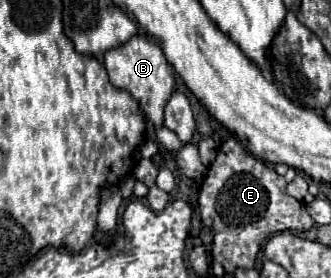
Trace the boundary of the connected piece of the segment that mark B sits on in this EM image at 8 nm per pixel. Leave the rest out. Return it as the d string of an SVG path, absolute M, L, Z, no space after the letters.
M133 36L131 40L127 40L125 44L121 44L119 48L113 48L105 54L103 58L103 66L109 74L109 82L119 88L119 90L127 90L137 102L141 112L145 114L147 120L151 120L155 126L163 124L163 108L173 92L173 70L169 68L163 50L151 42L145 36Z

